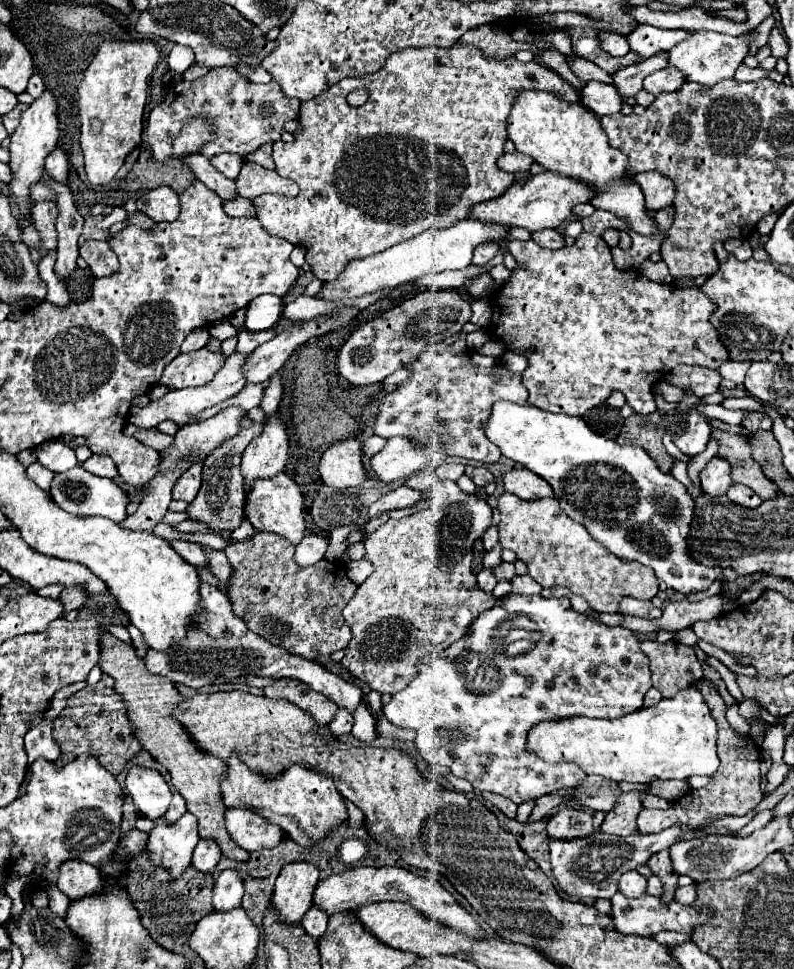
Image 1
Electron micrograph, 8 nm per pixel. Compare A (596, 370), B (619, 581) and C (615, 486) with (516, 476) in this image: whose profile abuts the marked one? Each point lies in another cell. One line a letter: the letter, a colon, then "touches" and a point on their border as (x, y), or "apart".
A: apart
B: touches (526, 500)
C: touches (539, 476)

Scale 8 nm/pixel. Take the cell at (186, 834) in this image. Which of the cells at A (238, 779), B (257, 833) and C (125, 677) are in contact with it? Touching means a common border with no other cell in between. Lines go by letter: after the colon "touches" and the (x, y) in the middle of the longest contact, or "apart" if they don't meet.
A: apart
B: apart
C: touches (197, 823)

